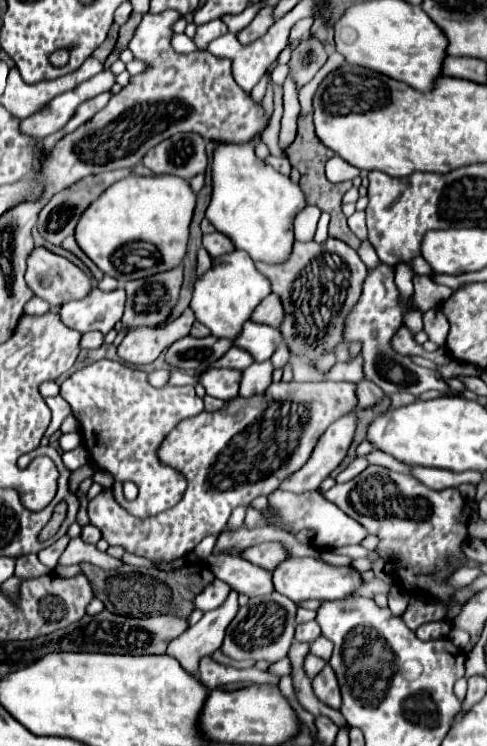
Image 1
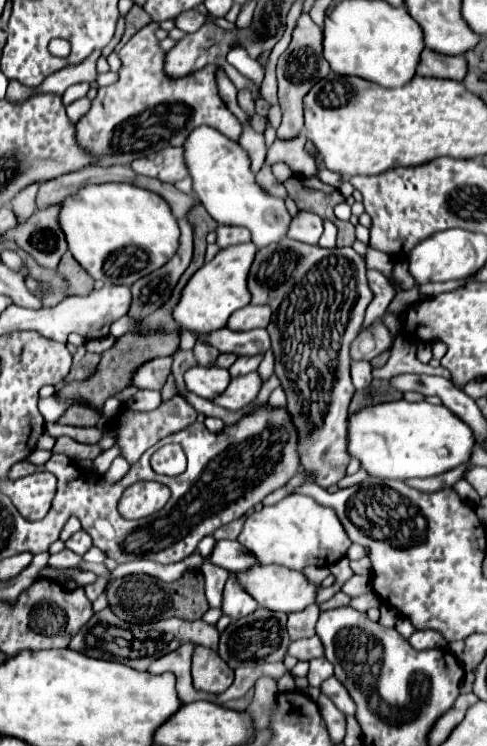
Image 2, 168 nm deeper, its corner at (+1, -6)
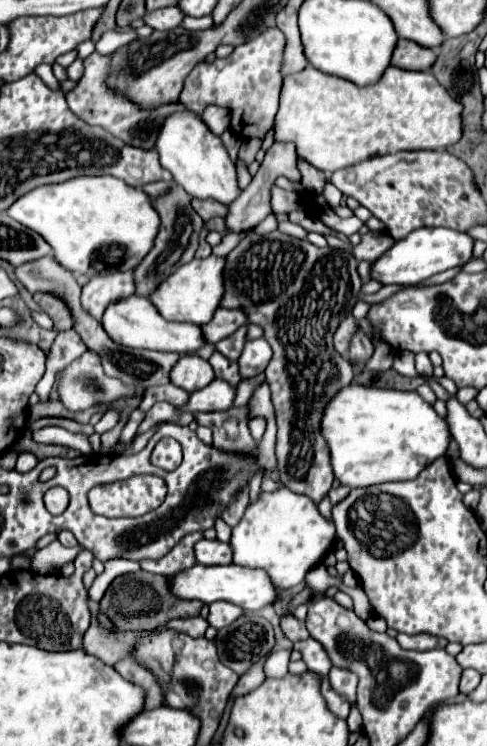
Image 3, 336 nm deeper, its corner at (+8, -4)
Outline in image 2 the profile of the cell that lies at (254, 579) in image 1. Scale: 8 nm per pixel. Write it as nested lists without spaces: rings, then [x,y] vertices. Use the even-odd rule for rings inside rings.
[[[231,575],[225,583],[225,591],[223,591],[223,603],[221,603],[221,611],[223,615],[231,617],[231,619],[239,619],[243,615],[251,615],[251,611],[255,611],[259,605],[255,605],[255,599],[251,595],[247,595],[237,579]]]

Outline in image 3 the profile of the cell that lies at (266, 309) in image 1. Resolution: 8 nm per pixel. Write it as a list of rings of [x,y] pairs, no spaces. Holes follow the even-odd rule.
[[[218,309],[216,317],[204,325],[204,339],[208,343],[218,343],[220,339],[230,337],[234,331],[238,331],[242,325],[248,323],[246,313],[242,309]]]

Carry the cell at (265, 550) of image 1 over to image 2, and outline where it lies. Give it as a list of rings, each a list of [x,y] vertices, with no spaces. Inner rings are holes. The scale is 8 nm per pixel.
[[[217,541],[209,555],[209,561],[217,567],[227,569],[229,573],[247,571],[249,567],[257,565],[255,557],[249,551],[245,551],[245,547],[241,547],[237,541]]]

